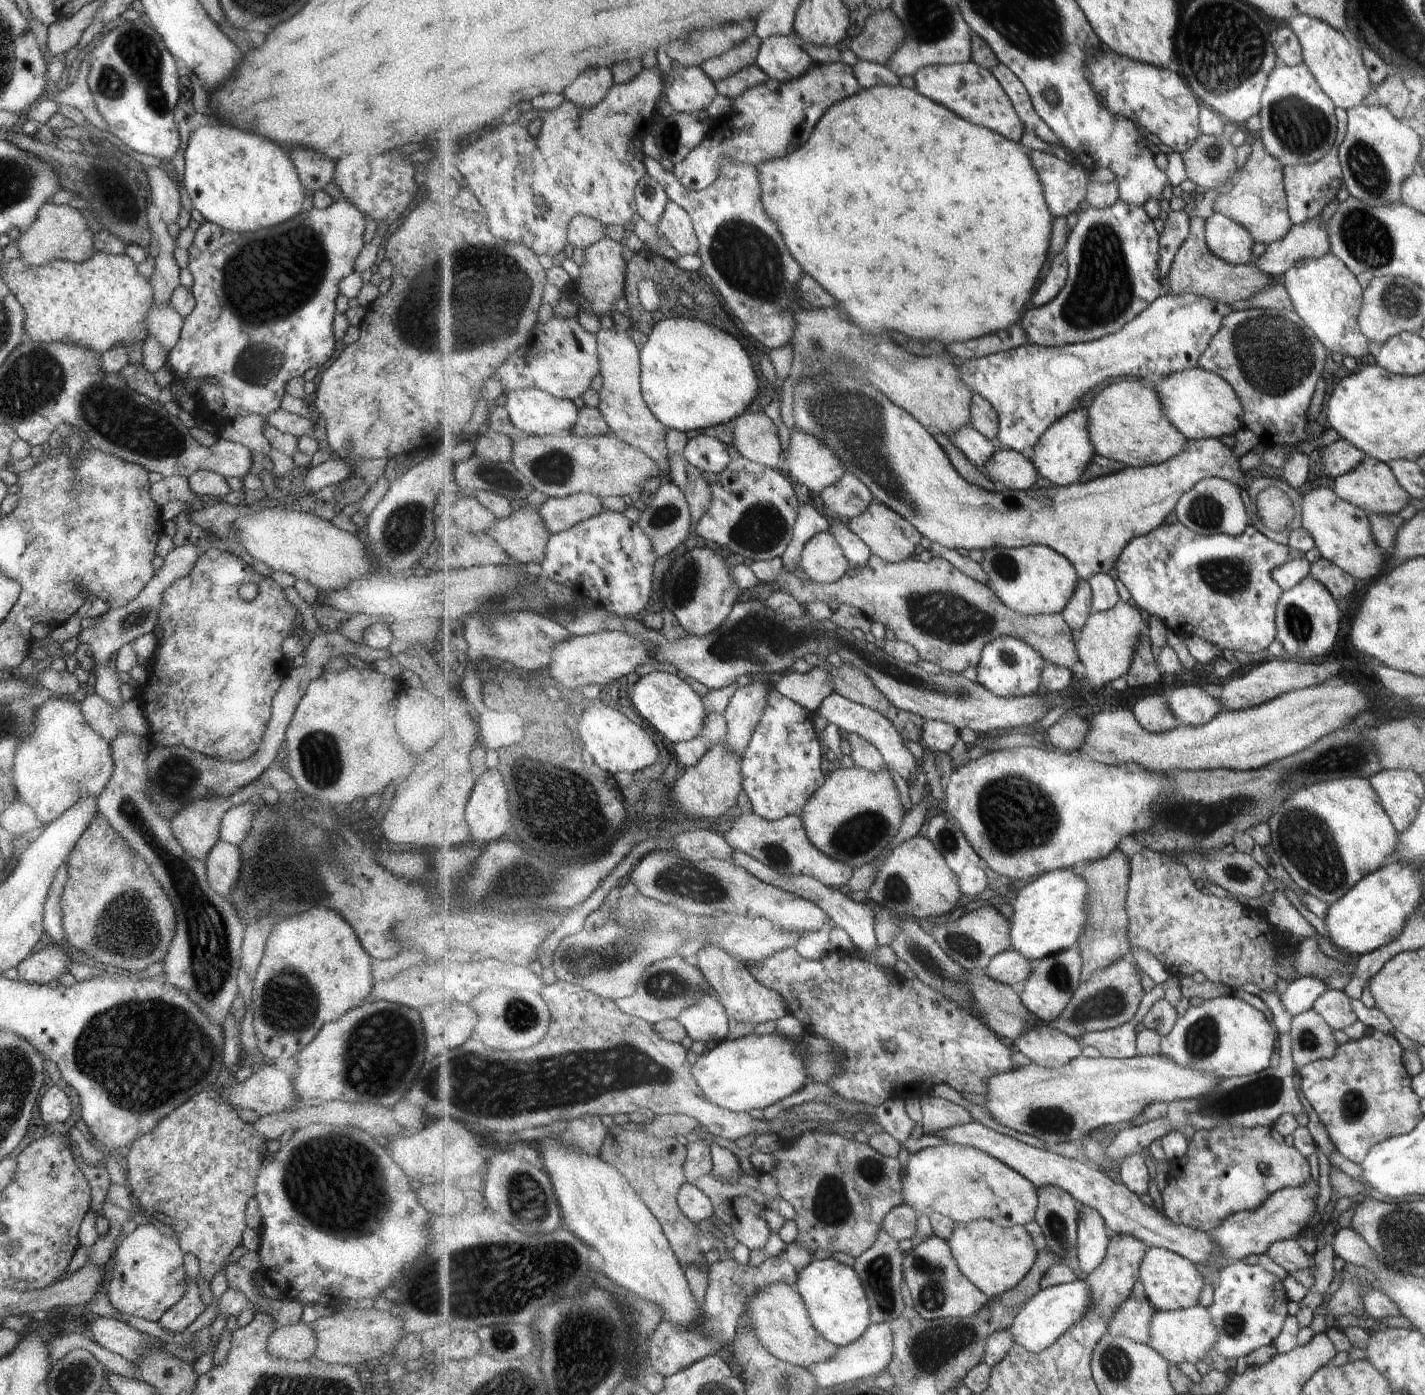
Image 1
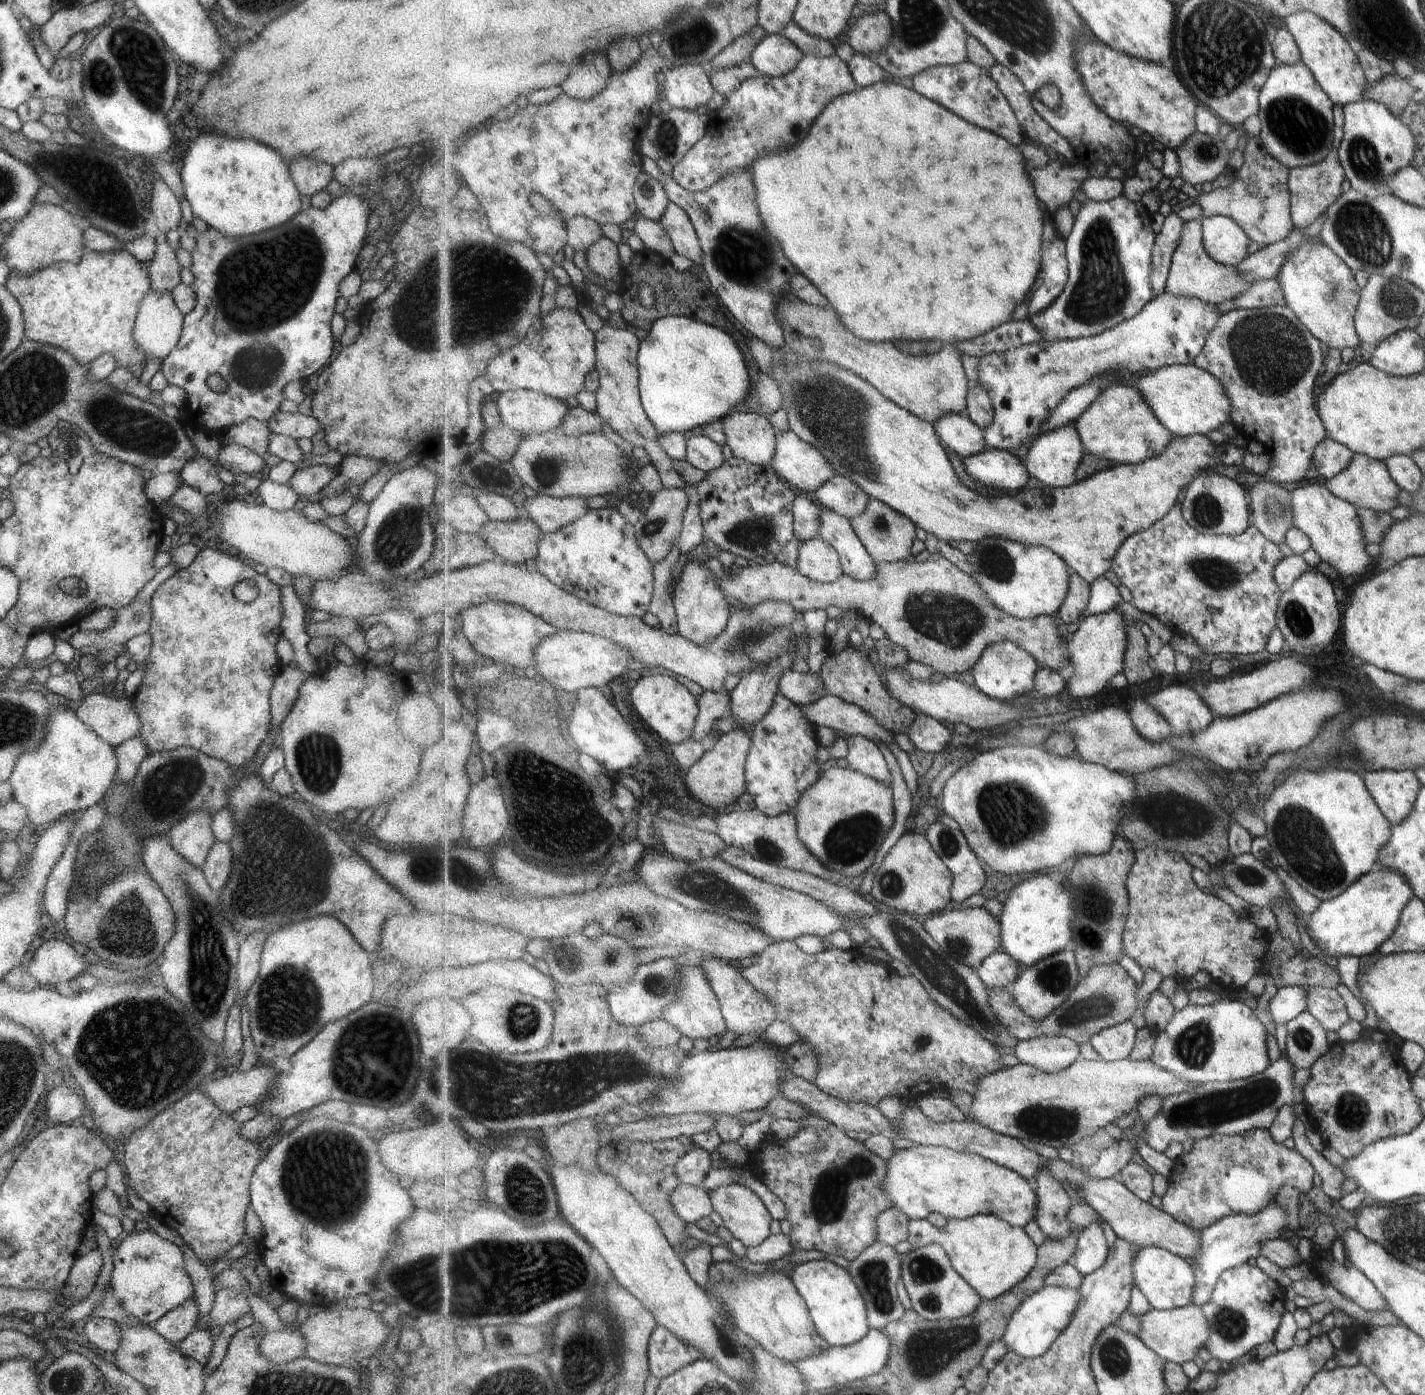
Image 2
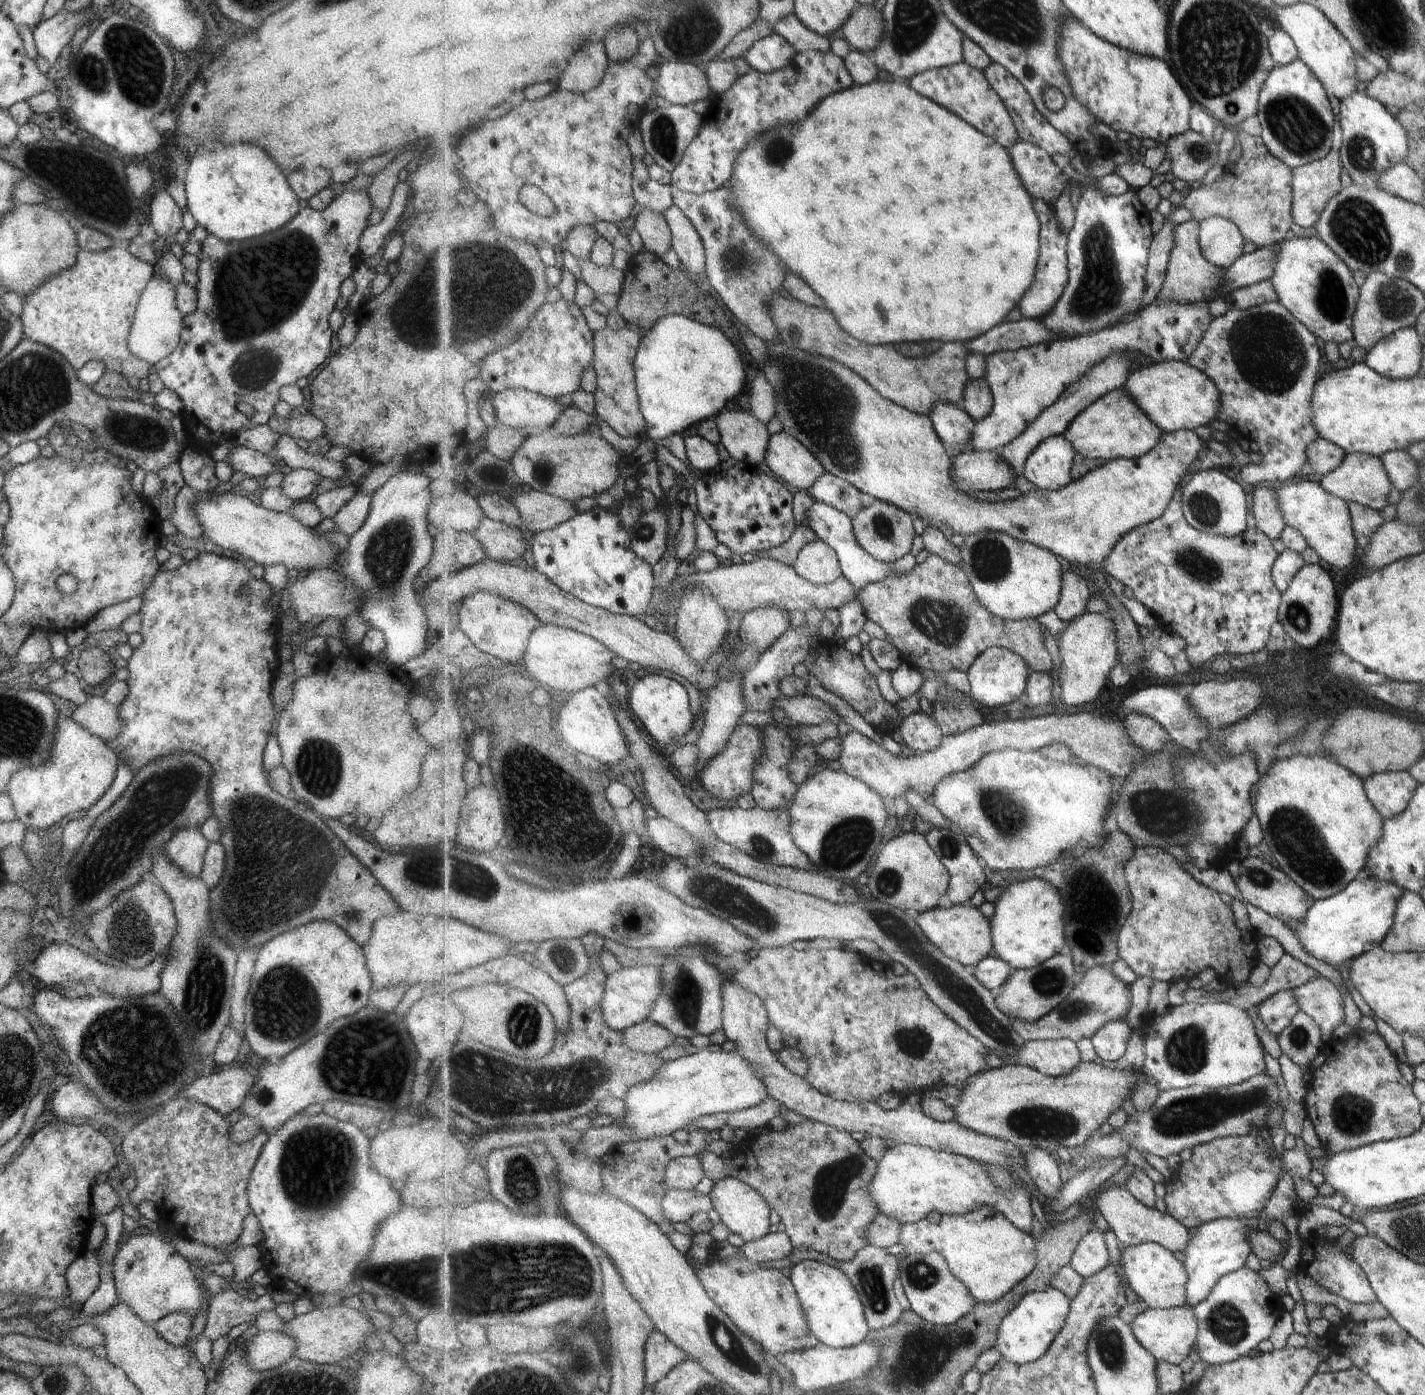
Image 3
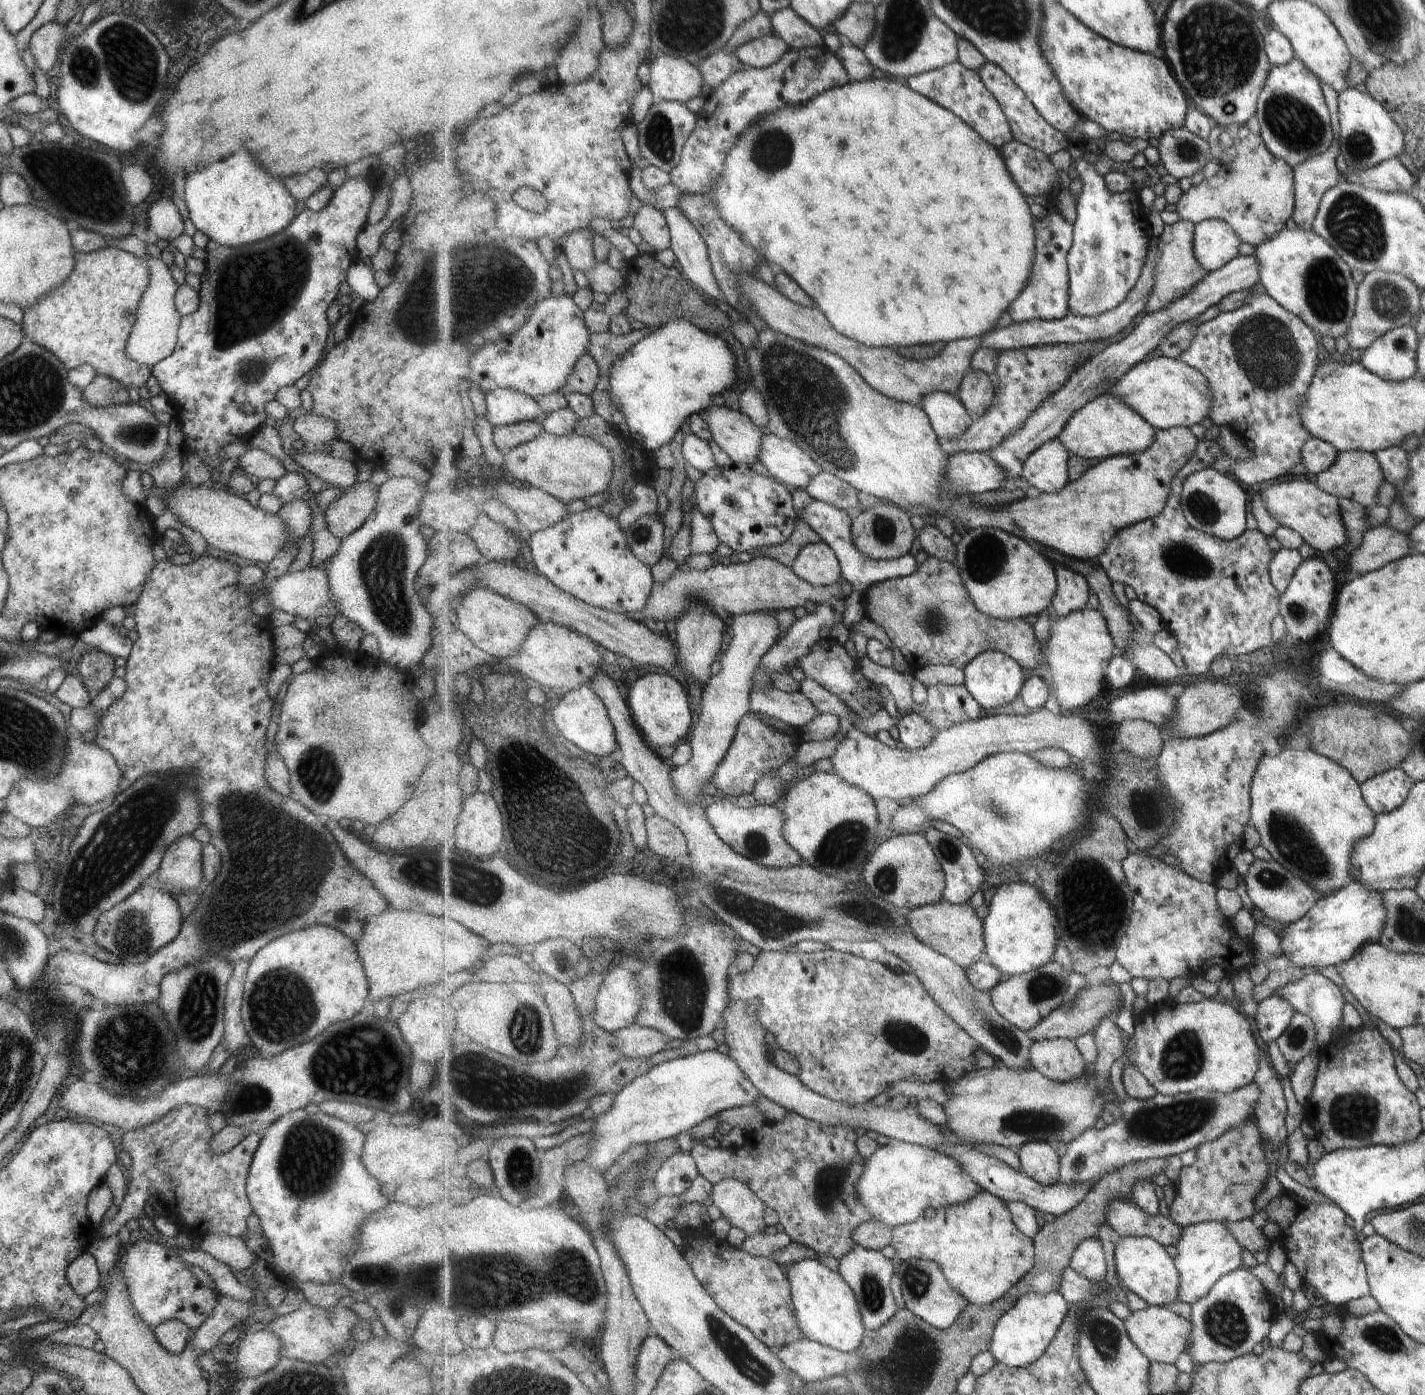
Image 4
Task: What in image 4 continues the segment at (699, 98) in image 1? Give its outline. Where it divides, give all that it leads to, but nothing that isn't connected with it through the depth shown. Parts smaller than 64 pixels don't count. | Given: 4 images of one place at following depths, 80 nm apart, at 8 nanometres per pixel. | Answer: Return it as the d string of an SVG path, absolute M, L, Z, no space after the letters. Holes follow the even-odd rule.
M661 55L651 58L647 65L647 86L663 100L684 103L703 94L703 84L706 80L699 67L688 60Z

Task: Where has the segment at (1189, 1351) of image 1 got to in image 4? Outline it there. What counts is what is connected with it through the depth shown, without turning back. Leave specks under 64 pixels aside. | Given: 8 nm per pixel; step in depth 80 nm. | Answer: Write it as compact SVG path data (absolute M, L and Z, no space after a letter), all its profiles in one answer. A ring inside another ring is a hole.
M1153 1306L1135 1311L1126 1321L1126 1327L1130 1337L1135 1344L1142 1349L1143 1354L1149 1357L1152 1362L1175 1364L1180 1356L1187 1350L1187 1344L1190 1345L1190 1338L1194 1330L1190 1319L1185 1319L1169 1310L1167 1307Z

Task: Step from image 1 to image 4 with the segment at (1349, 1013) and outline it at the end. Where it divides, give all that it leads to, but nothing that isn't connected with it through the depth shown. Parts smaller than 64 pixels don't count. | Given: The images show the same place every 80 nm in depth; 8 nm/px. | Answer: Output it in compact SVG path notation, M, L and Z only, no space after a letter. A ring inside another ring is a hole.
M1306 970L1302 979L1295 983L1286 983L1283 987L1277 989L1273 995L1280 996L1280 999L1286 1000L1294 1011L1311 1019L1316 1030L1314 1044L1317 1048L1321 1048L1333 1040L1333 1032L1341 1026L1344 1000L1338 986L1331 983L1327 977L1316 971Z

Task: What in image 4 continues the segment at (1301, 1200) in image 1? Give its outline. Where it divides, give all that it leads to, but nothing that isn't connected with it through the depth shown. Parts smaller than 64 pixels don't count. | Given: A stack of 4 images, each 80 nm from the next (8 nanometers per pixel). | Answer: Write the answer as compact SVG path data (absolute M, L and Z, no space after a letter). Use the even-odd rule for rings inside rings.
M1207 1221L1184 1227L1182 1239L1173 1251L1174 1261L1182 1280L1180 1300L1192 1305L1205 1298L1211 1289L1231 1271L1242 1268L1242 1245L1234 1239L1224 1221Z

